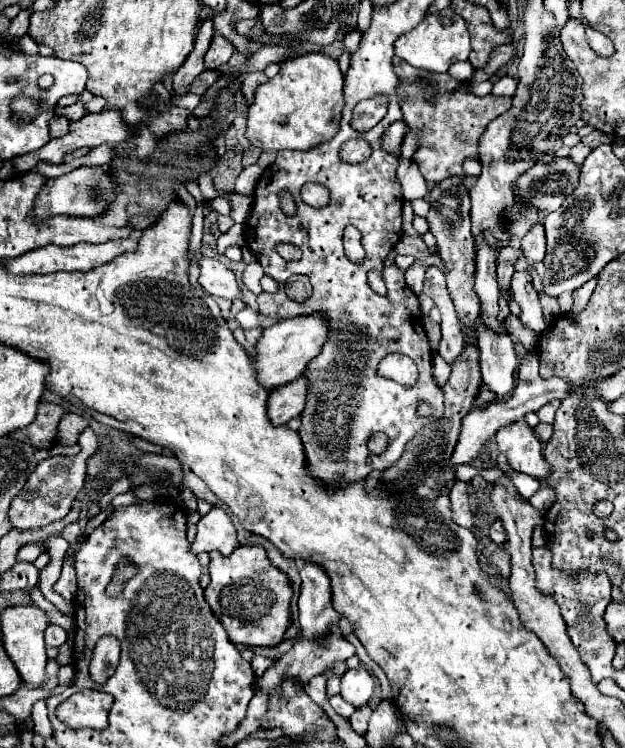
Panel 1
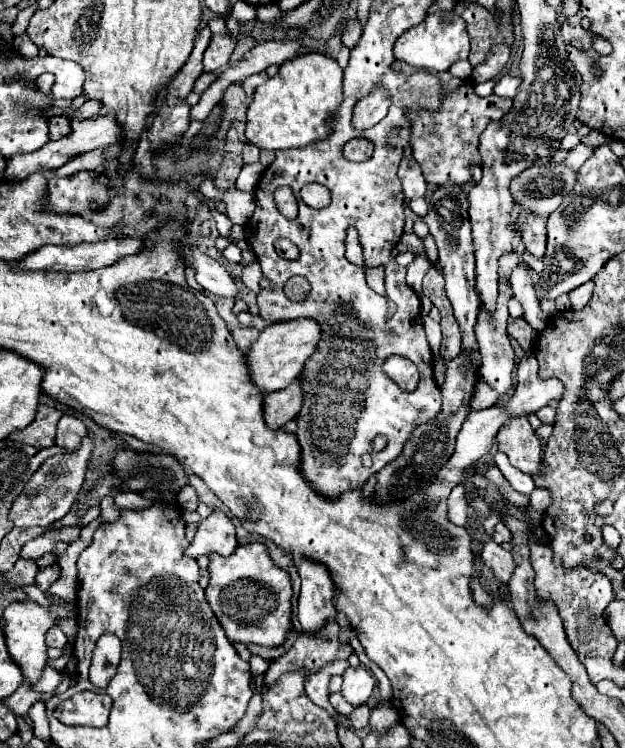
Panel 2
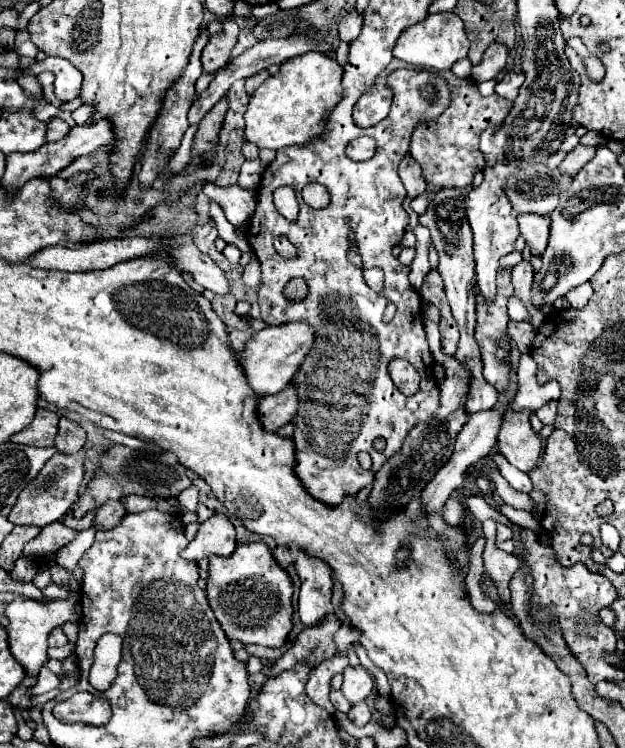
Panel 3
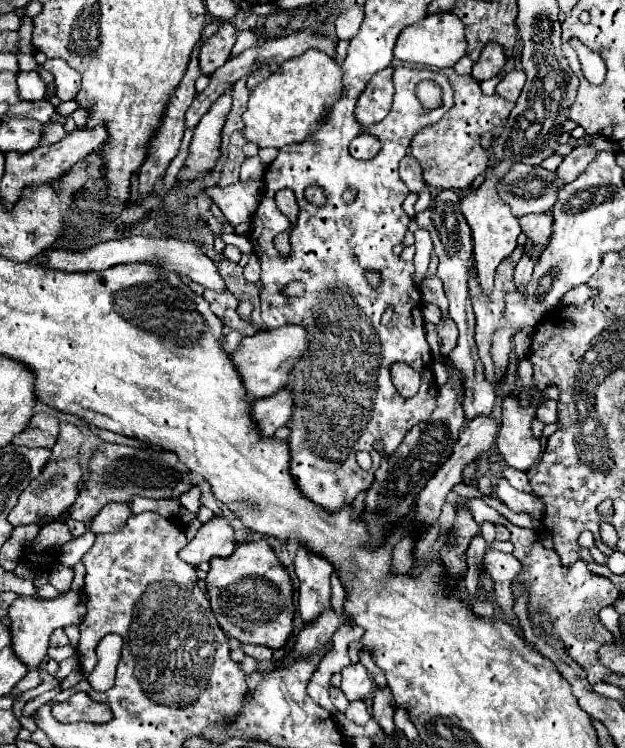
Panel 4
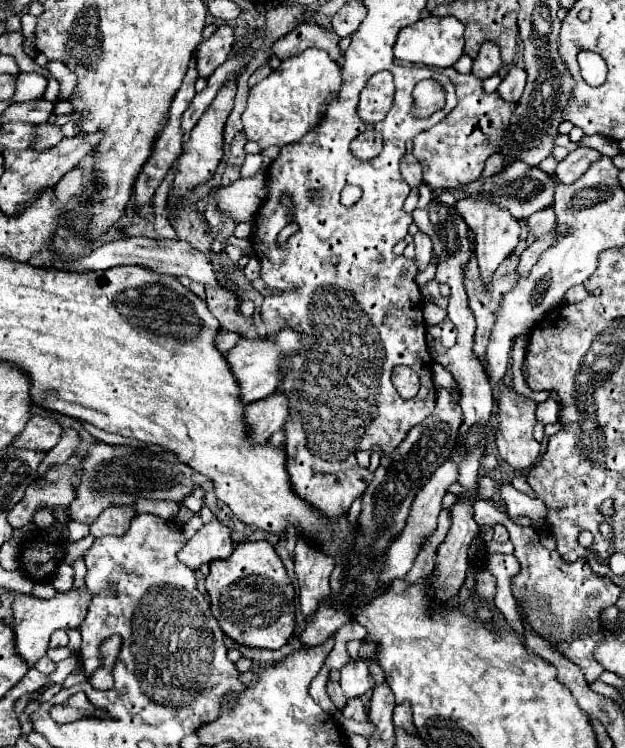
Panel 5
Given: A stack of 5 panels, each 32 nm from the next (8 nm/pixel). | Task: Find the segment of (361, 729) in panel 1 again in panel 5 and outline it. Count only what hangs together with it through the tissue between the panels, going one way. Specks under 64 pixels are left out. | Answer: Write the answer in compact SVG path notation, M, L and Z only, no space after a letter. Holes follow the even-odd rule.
M348 700L348 704L346 704L346 708L342 710L342 714L344 714L346 718L356 720L356 722L368 722L368 710L364 708L362 700Z

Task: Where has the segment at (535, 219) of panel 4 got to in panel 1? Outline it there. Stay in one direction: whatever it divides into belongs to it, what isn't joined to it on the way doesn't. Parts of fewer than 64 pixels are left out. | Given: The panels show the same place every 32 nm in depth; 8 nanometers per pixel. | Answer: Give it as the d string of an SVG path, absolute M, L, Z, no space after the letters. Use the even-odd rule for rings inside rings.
M538 222L524 238L522 238L522 254L528 262L528 276L532 280L532 270L538 262L544 260L544 252L546 252L546 236L544 236L544 226L542 222Z

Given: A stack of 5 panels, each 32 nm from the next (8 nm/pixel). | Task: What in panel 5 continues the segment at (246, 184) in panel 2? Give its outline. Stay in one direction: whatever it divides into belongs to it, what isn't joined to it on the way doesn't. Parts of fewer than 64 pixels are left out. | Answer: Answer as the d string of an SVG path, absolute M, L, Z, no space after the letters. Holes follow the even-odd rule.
M247 154L241 166L241 177L252 177L262 168L262 157L260 154Z

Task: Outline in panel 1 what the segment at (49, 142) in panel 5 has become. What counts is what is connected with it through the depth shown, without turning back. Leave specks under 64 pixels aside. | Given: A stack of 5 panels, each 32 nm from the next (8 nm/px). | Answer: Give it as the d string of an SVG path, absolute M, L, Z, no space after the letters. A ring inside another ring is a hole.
M56 116L50 121L50 136L52 139L60 138L64 136L66 132L69 132L69 121L62 116Z

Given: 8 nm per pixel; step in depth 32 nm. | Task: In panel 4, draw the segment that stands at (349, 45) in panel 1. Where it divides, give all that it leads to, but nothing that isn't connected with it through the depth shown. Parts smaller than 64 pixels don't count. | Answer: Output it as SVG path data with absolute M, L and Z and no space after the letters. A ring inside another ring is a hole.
M356 4L350 6L350 8L344 8L342 14L336 18L336 32L338 32L338 38L342 38L342 40L354 38L356 32L360 30L362 18L364 18L364 10L358 8Z

